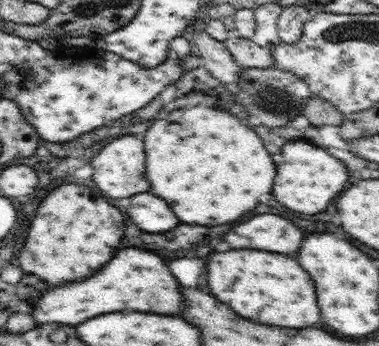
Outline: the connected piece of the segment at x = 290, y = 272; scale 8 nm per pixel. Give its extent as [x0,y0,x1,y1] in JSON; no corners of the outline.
[206,249,320,327]

